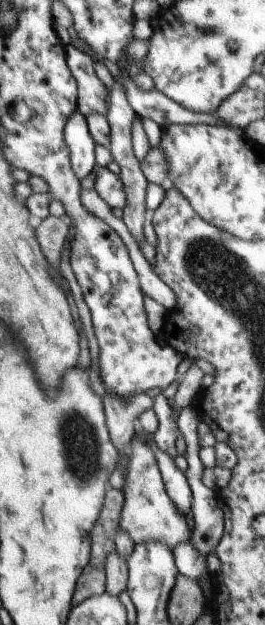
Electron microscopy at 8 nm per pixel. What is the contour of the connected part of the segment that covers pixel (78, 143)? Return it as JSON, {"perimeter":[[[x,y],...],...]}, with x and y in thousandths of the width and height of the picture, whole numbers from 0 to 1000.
{"perimeter":[[[294,176],[249,195],[245,226],[275,272],[309,290],[362,266],[355,240],[366,229],[340,214],[325,187]]]}

